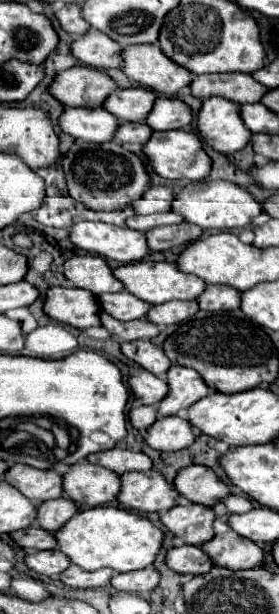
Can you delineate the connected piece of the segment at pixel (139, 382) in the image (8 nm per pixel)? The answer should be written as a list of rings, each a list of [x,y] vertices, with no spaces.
[[[138,369],[136,373],[132,373],[128,385],[136,401],[142,405],[158,405],[168,393],[166,381],[158,379],[156,375],[150,375],[146,369]]]

